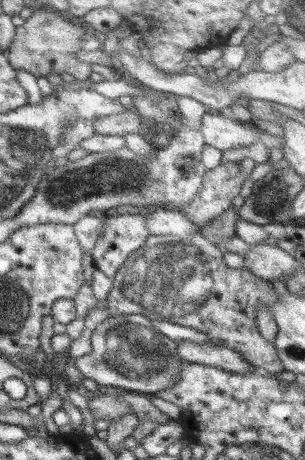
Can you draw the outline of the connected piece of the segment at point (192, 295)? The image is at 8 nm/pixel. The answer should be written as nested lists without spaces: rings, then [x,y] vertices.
[[[200,232],[183,239],[171,235],[149,235],[143,245],[121,264],[112,279],[112,288],[104,302],[84,317],[82,334],[70,341],[67,356],[85,356],[90,347],[90,335],[106,319],[115,315],[137,314],[153,321],[187,326],[205,334],[211,345],[223,345],[239,353],[243,361],[261,369],[264,374],[284,370],[274,344],[265,341],[257,331],[255,316],[258,304],[269,310],[278,302],[267,281],[245,269],[231,269],[224,264],[221,248],[210,244]]]

